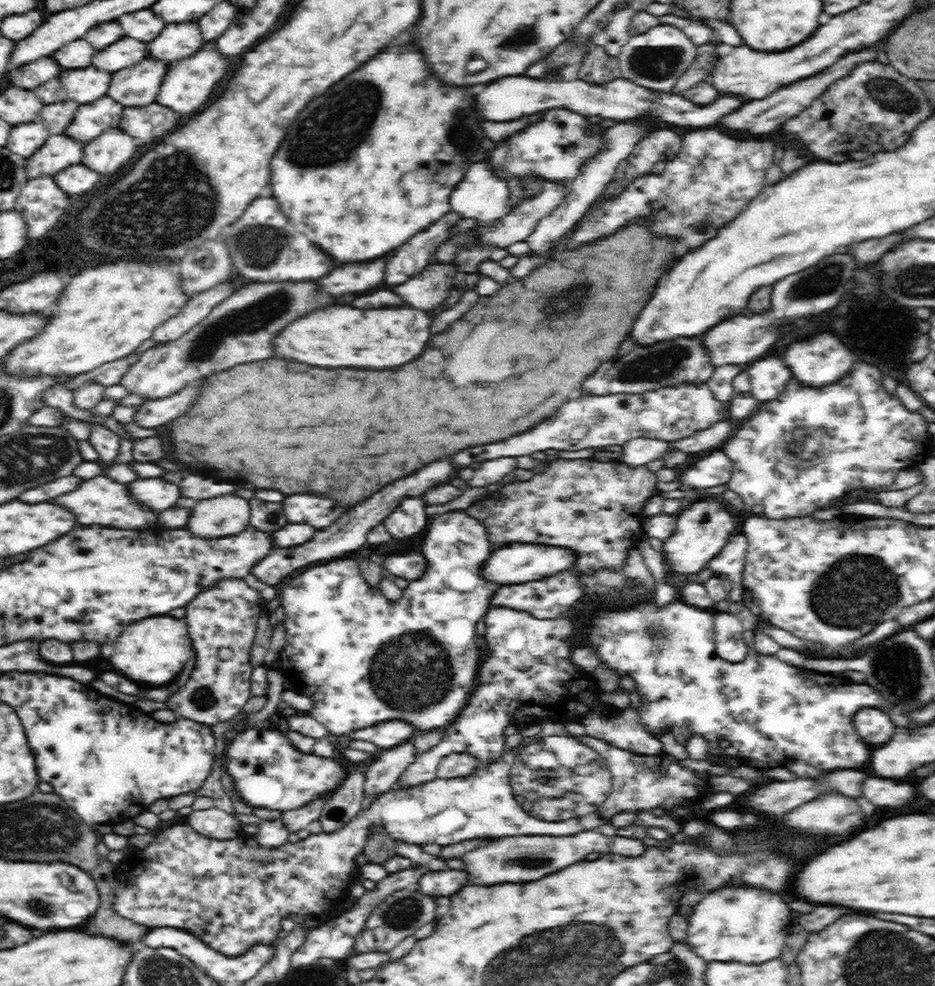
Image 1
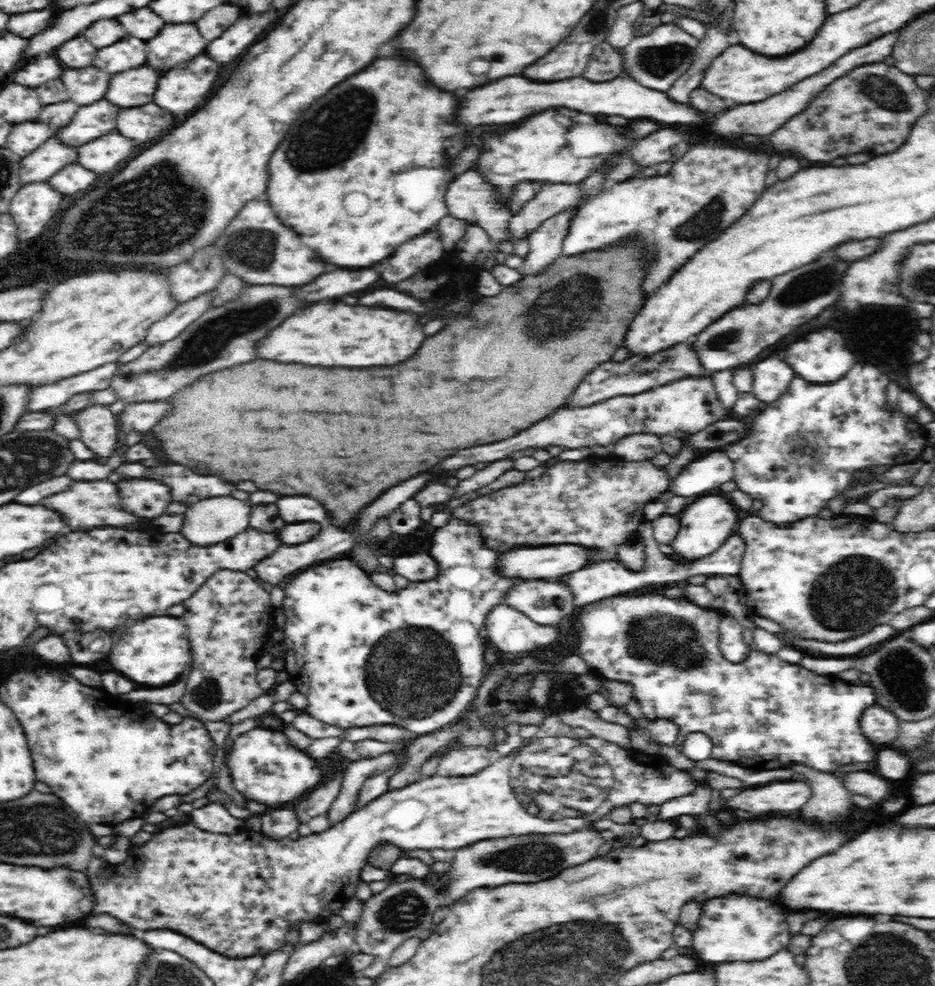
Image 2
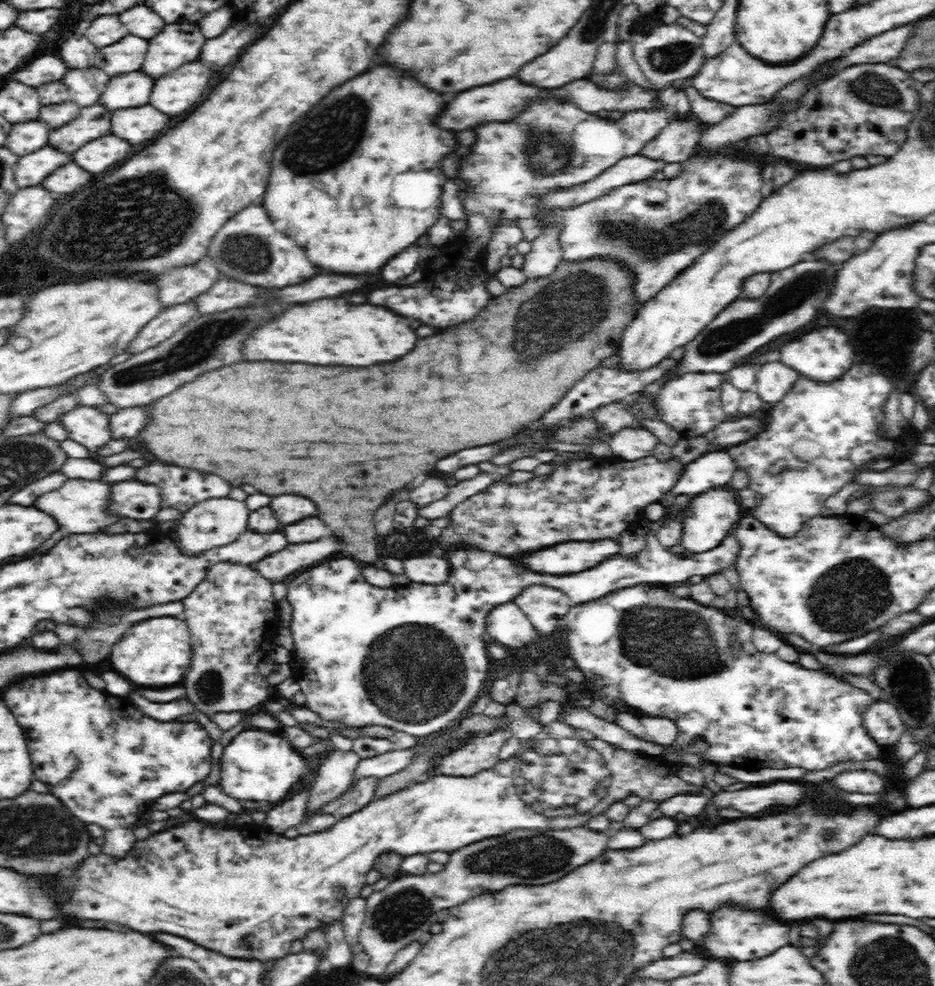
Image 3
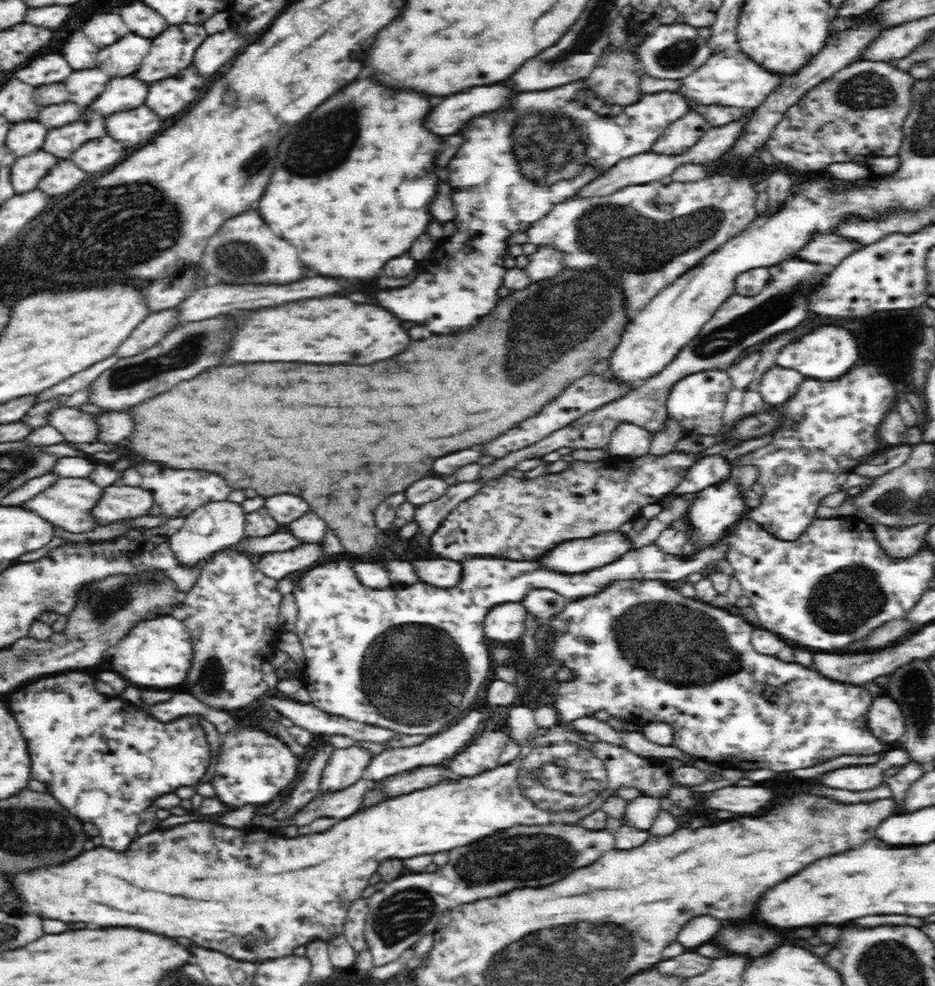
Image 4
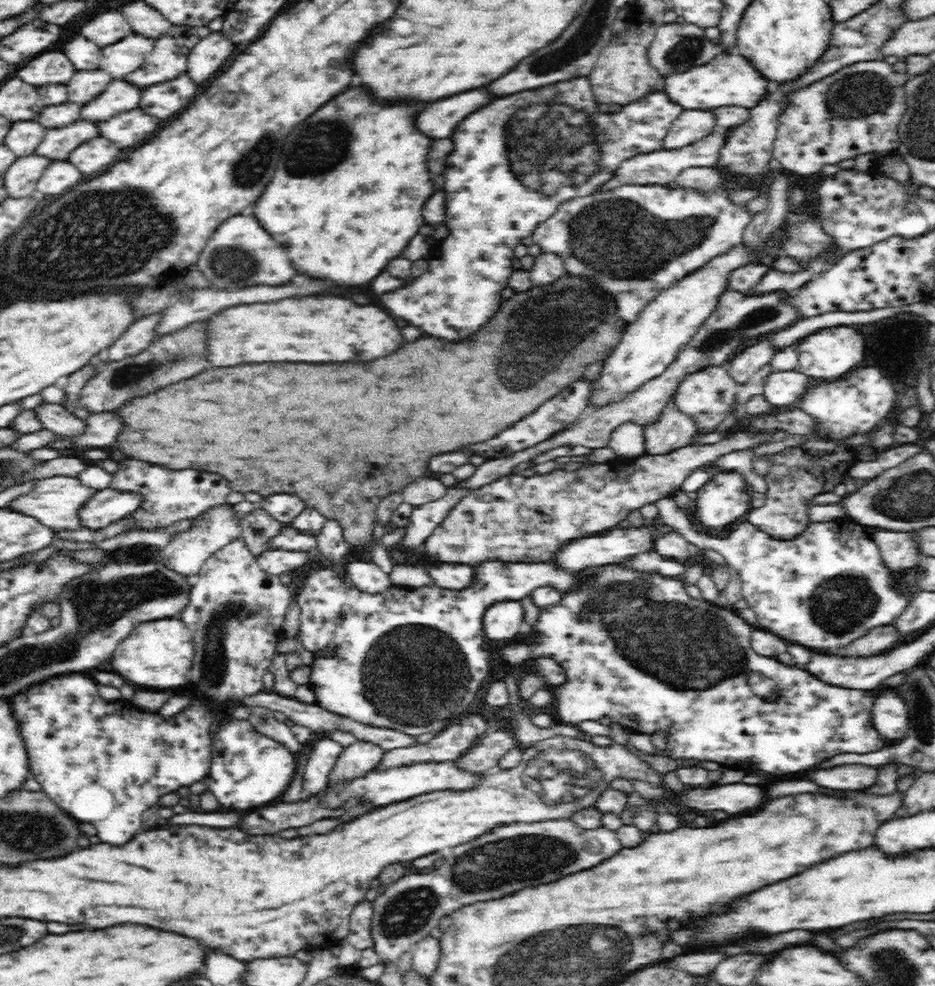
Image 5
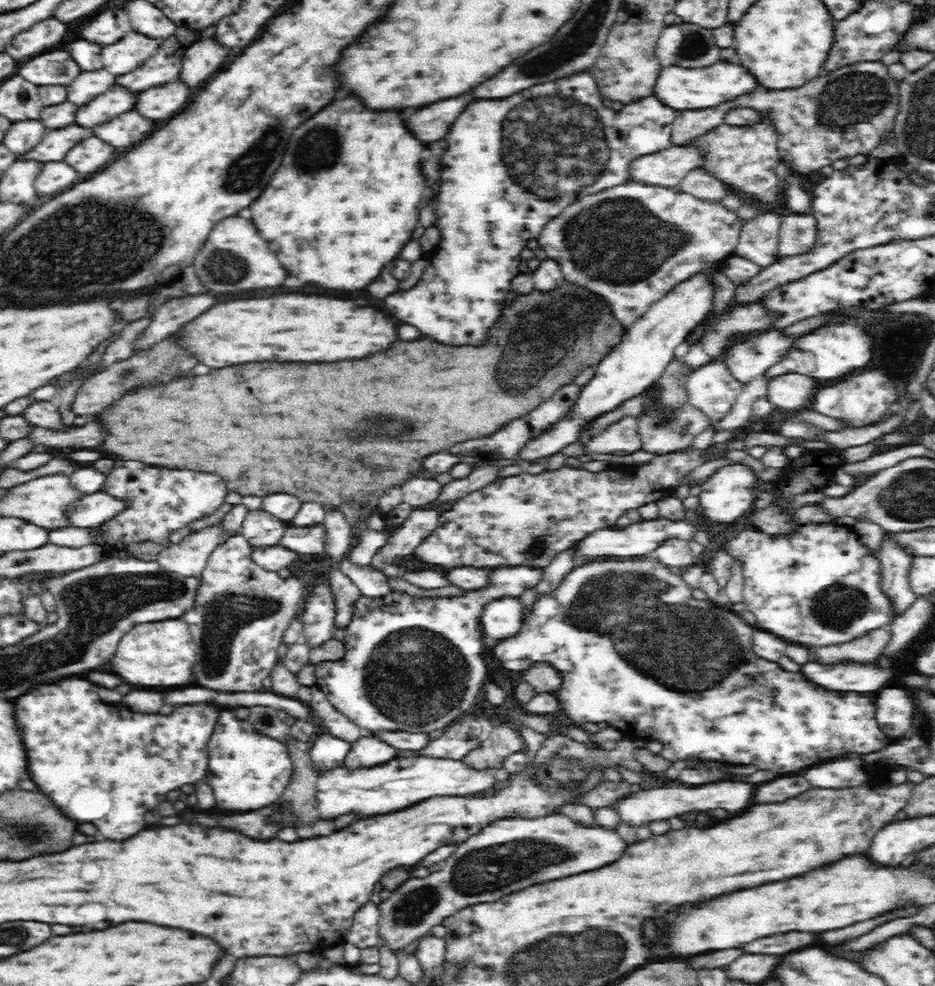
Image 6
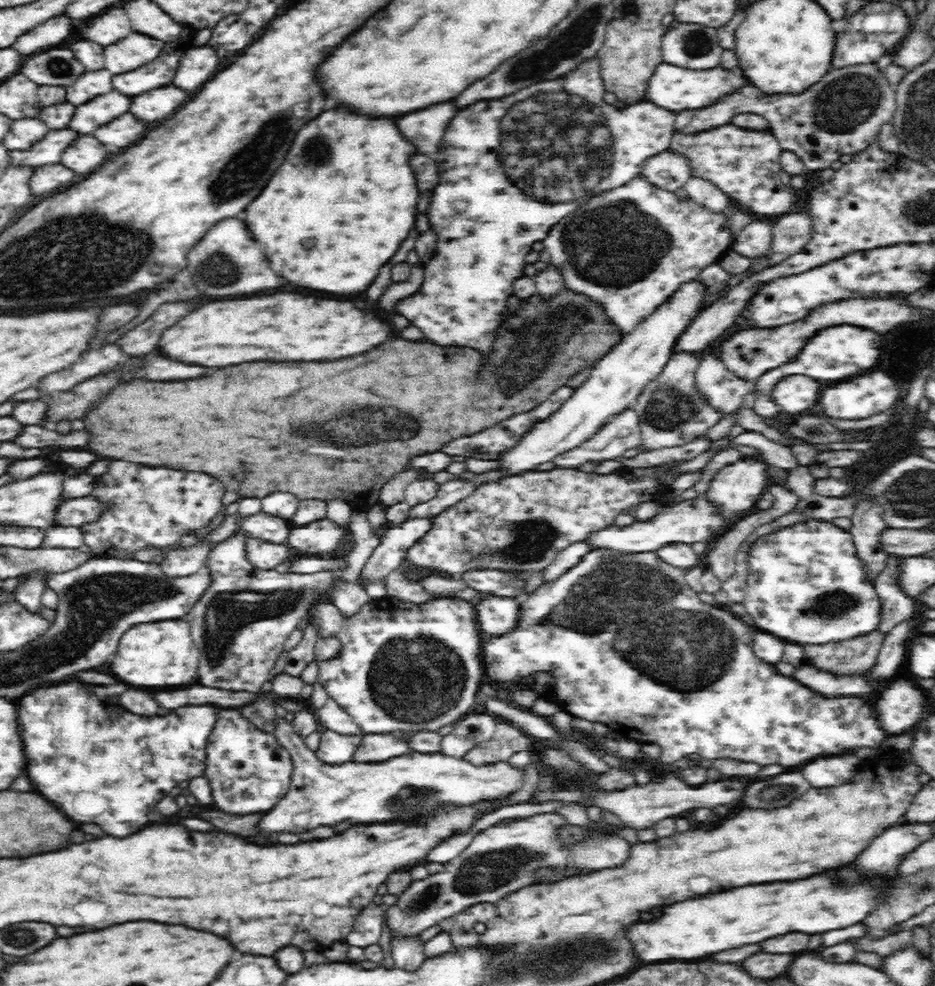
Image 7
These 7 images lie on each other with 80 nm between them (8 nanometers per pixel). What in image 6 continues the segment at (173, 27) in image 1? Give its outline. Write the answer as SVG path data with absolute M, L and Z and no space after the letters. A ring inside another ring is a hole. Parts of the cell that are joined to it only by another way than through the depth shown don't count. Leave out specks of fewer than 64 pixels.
M180 28L180 32L172 40L164 40L160 44L160 50L152 60L148 60L144 66L136 68L130 74L118 76L114 82L116 86L128 90L128 92L144 92L148 88L156 88L168 82L178 80L180 64L182 64L182 54L184 50L196 42L194 32L186 32Z

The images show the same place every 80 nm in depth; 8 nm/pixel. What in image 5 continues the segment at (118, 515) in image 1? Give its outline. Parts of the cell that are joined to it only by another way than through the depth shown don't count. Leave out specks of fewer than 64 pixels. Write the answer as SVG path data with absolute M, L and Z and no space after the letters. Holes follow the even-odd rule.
M52 476L52 478L44 478L44 480L36 480L32 490L10 500L5 504L10 512L18 512L30 518L36 518L42 526L48 526L52 530L78 530L81 526L78 522L78 514L76 510L94 494L92 488L84 488L80 486L80 482L76 478L70 476Z

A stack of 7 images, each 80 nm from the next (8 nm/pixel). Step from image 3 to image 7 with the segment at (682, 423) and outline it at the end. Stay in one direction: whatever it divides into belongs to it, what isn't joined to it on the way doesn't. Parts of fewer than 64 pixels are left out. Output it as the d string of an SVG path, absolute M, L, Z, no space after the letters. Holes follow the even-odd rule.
M714 354L702 357L696 372L698 389L719 410L738 411L744 404L744 396L753 388L753 381L738 378Z

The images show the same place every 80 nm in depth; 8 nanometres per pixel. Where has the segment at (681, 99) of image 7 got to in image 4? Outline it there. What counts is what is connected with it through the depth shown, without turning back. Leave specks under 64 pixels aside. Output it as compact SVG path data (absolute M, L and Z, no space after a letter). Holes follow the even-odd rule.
M728 49L715 52L704 66L699 66L688 76L678 80L678 96L692 106L738 106L738 108L756 108L781 82L784 76L776 76L762 72L762 68L752 59L748 58L741 50Z

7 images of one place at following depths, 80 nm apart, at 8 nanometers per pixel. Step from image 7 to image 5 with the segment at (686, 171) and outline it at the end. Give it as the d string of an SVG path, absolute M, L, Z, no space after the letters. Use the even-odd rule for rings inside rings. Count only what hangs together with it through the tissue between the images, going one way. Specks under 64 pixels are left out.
M710 134L708 138L704 138L700 142L694 142L690 146L684 146L684 148L661 149L650 153L638 154L620 164L620 168L616 170L616 176L610 182L607 182L604 187L601 187L599 192L606 192L606 190L612 190L612 188L618 188L618 186L624 184L658 184L667 186L670 182L674 182L683 170L692 167L710 168L712 164L716 163L718 154L720 154L720 140L722 140L722 134Z

